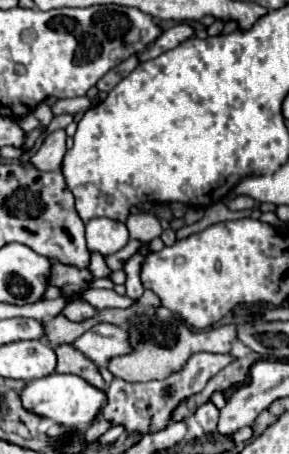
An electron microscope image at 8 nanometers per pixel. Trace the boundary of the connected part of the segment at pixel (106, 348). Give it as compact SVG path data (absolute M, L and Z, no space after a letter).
M95 324L79 340L75 340L73 346L99 366L107 366L111 358L129 354L133 350L129 332L113 324Z

